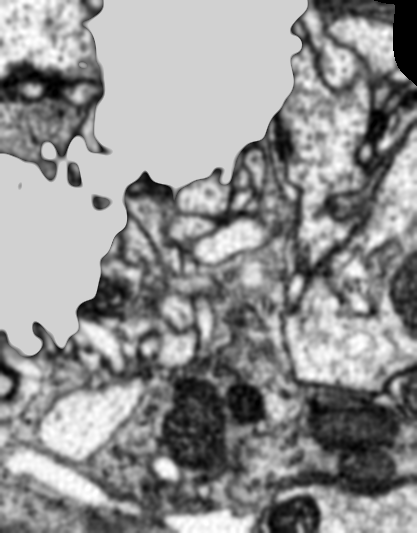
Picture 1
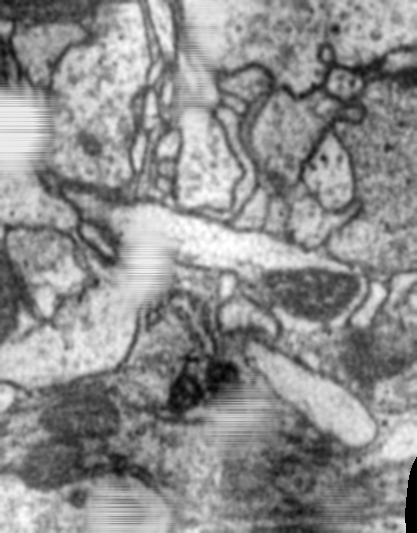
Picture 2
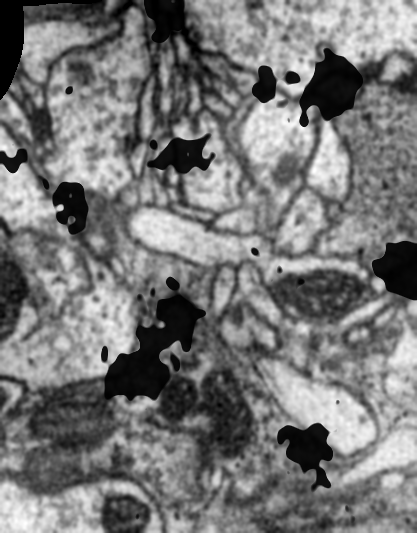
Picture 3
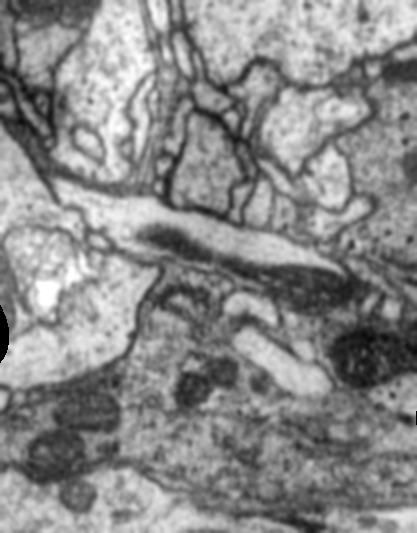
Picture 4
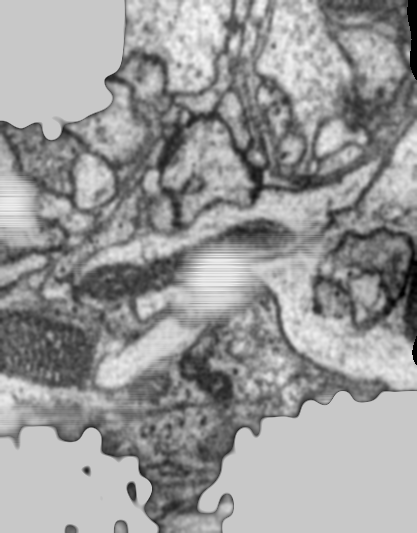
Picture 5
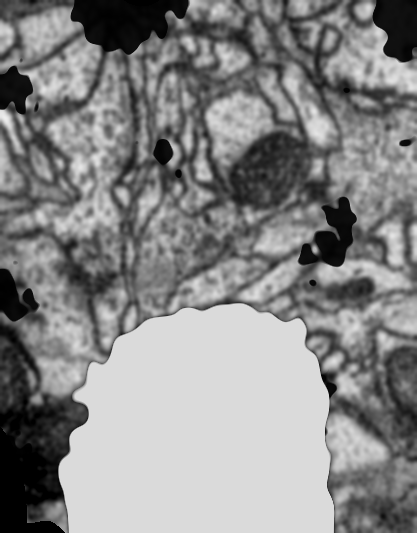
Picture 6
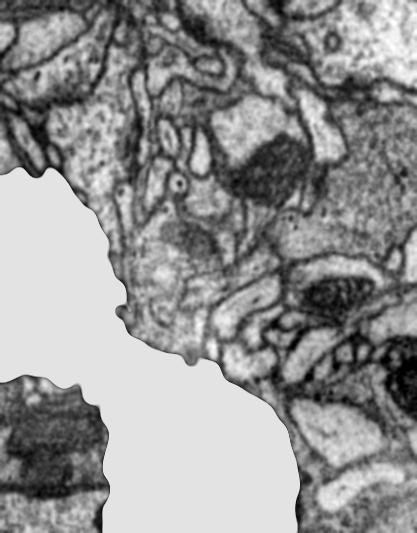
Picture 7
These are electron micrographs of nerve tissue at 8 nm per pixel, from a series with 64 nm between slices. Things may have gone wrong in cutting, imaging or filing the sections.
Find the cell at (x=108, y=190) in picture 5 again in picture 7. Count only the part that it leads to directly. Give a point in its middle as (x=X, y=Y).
(x=329, y=148)

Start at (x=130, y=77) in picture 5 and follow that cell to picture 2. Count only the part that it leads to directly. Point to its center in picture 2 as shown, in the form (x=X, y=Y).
(x=248, y=84)

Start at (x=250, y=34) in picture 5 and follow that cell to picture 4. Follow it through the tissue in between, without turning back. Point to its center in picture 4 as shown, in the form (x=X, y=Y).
(x=167, y=51)

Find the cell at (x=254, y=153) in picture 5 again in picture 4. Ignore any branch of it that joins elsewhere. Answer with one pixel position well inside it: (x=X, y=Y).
(x=165, y=165)

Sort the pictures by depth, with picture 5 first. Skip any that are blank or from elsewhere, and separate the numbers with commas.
5, 4, 2, 3, 1, 7, 6

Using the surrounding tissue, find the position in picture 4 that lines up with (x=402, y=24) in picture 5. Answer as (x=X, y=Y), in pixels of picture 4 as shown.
(x=14, y=24)

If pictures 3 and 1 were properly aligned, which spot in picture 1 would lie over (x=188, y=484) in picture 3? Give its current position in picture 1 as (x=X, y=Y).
(x=228, y=484)

